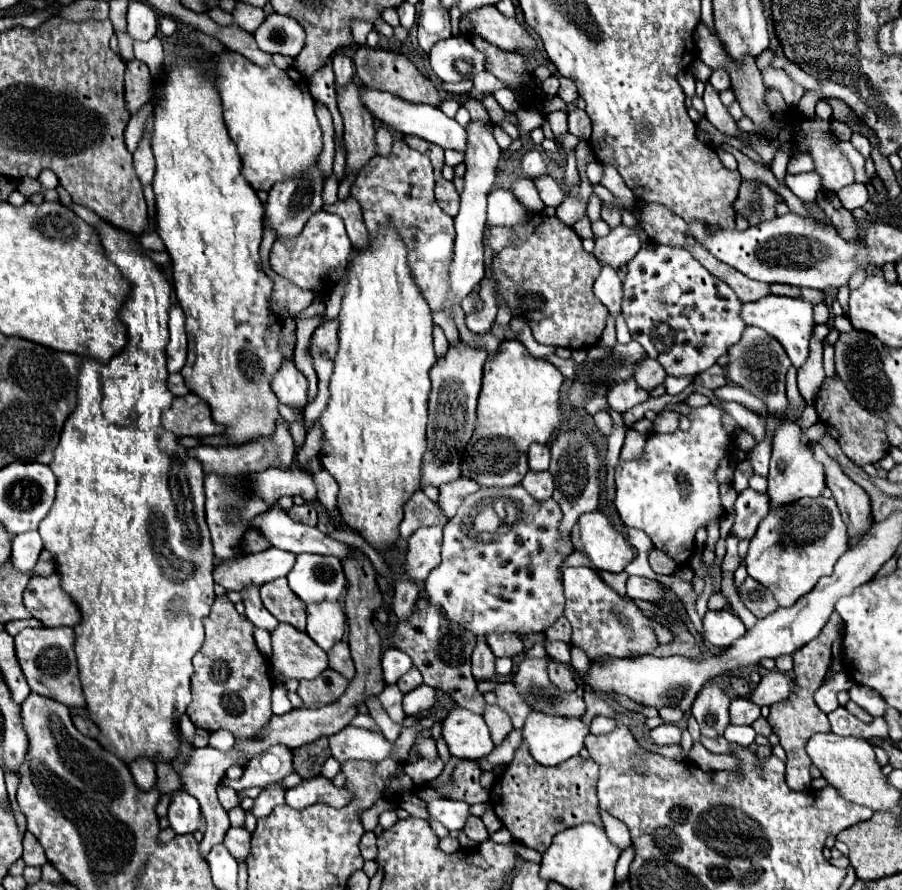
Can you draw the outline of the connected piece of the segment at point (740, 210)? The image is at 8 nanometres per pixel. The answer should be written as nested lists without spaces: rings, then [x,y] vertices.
[[[742,181],[740,193],[734,201],[734,211],[736,215],[744,217],[752,227],[762,223],[764,219],[774,219],[776,203],[778,203],[778,197],[768,185],[760,181]]]

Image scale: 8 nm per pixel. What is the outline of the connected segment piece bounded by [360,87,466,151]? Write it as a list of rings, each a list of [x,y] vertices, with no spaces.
[[[360,87],[360,97],[364,97],[364,105],[368,105],[368,111],[376,119],[380,119],[384,125],[392,127],[394,131],[400,131],[404,135],[416,135],[420,139],[440,145],[442,149],[466,151],[466,129],[460,123],[456,123],[452,117],[446,117],[438,107],[408,103],[400,97],[394,97],[388,91],[378,91],[378,89],[368,89],[368,87]]]

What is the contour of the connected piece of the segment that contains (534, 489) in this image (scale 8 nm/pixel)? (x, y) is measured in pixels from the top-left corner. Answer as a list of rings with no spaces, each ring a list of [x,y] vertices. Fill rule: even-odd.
[[[528,471],[526,477],[522,479],[522,487],[538,501],[544,501],[548,497],[552,497],[552,491],[554,491],[554,485],[552,485],[552,475],[550,471],[544,471],[544,473],[532,473]]]

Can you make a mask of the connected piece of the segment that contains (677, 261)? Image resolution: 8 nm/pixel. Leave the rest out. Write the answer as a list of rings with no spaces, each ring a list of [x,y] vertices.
[[[648,245],[628,263],[624,281],[624,303],[622,313],[626,317],[630,335],[638,341],[648,357],[656,359],[664,371],[672,377],[694,377],[716,363],[730,345],[738,343],[746,323],[740,319],[740,299],[736,293],[708,269],[704,269],[686,249],[668,245]]]

